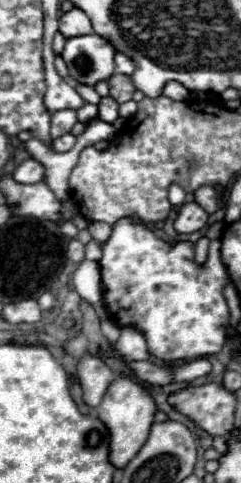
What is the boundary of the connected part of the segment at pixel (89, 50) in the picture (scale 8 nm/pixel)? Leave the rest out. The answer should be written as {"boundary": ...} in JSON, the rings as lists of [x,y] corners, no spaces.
{"boundary":[[[97,33],[67,39],[61,55],[67,63],[71,79],[85,85],[95,85],[109,79],[115,71],[115,47]]]}

